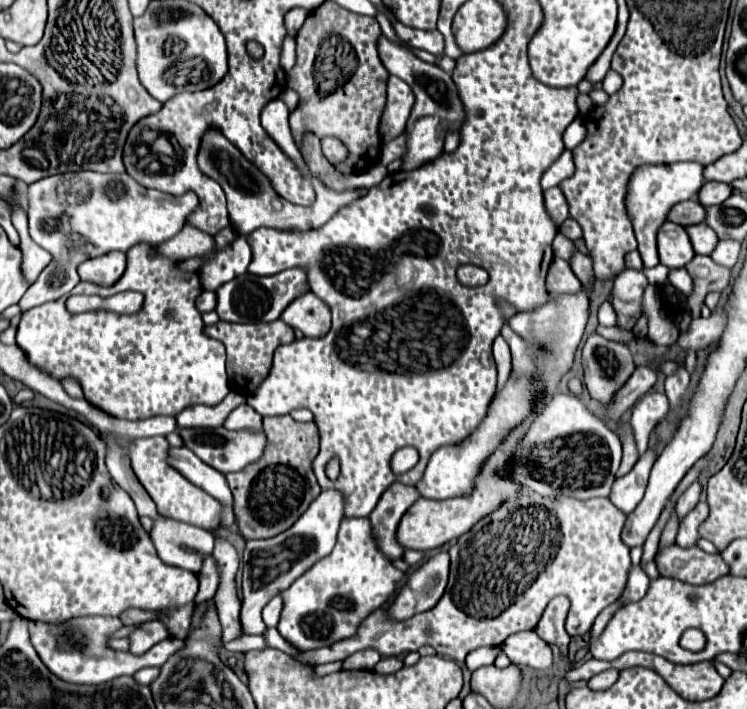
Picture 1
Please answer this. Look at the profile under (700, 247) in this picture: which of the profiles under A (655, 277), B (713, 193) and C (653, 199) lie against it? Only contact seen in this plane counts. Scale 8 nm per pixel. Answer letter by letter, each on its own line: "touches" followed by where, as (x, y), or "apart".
A: apart
B: apart
C: apart

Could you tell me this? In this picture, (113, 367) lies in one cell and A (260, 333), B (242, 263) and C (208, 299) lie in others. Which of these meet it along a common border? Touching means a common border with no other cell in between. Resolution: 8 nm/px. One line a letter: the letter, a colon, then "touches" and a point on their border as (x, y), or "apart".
A: touches (226, 353)
B: touches (200, 280)
C: touches (196, 305)

